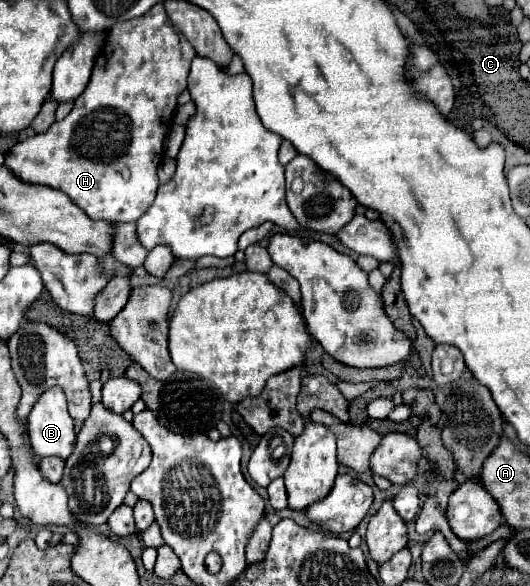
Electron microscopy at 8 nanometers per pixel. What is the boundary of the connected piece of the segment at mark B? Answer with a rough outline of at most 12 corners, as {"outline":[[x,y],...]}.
{"outline":[[61,388],[37,400],[27,418],[39,458],[67,460],[77,434]]}

